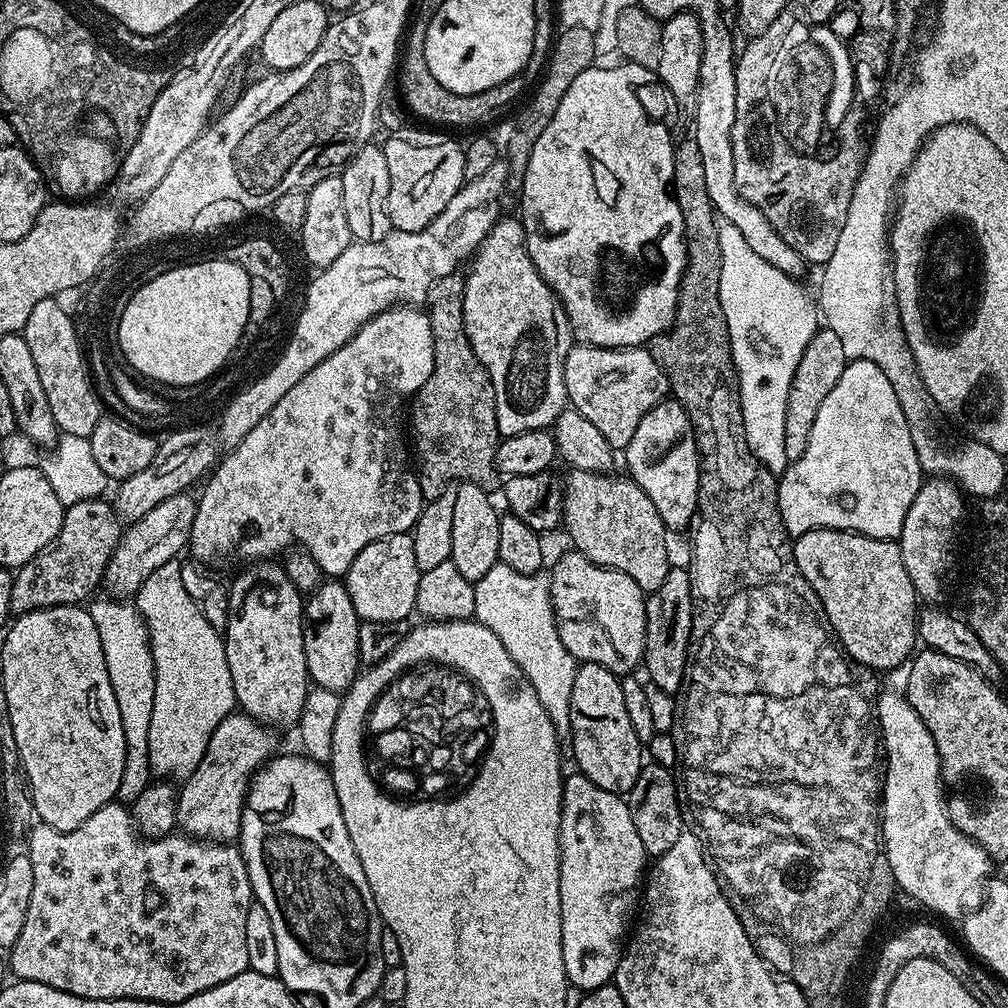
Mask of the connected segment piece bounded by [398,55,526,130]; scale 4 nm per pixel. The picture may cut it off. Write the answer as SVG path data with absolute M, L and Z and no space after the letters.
M401 55L398 60L398 80L400 76L400 92L404 95L404 104L416 116L421 116L424 120L429 120L429 125L439 126L444 130L456 130L452 128L472 128L475 124L484 124L491 116L496 116L511 100L516 100L524 92L526 81L523 75L515 76L512 80L502 82L498 86L494 86L490 90L482 90L478 94L454 94L450 90L446 90L446 86L442 86L442 82L438 82L438 78L434 78L434 74L430 74L430 66L426 66L426 60L416 60L416 68L408 68L408 60Z

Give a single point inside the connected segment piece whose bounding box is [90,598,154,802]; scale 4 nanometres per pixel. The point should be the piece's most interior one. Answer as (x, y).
(125, 645)

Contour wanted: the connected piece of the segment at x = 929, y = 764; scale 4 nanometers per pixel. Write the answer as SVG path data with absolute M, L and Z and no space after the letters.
M896 692L882 693L880 696L880 701L878 699L875 701L874 712L875 712L875 715L878 717L878 736L879 736L879 739L882 741L882 756L883 756L883 759L884 759L884 756L886 759L888 759L888 768L886 764L886 771L883 773L883 776L882 776L882 839L884 842L884 853L888 855L888 861L890 862L890 870L892 871L892 873L894 874L894 878L896 879L897 889L899 889L901 893L905 892L906 895L913 896L913 898L916 899L918 903L925 904L925 906L928 907L930 911L937 912L937 914L940 916L949 916L950 919L952 920L957 919L956 921L959 921L961 918L967 916L968 913L973 912L973 910L978 908L980 904L984 901L984 893L990 883L990 877L993 875L993 873L991 874L991 872L992 872L992 867L994 867L994 861L992 857L989 856L987 850L985 850L982 846L978 846L978 842L974 842L966 834L962 834L962 830L958 830L952 824L952 820L948 816L948 809L946 807L946 792L945 792L945 789L942 787L942 777L940 775L940 755L938 754L938 746L936 745L936 743L934 742L934 738L930 734L930 730L926 726L926 722L922 719L922 717L920 717L920 715L916 713L916 711L914 710L914 706L910 706L910 702L908 701L907 695L900 693L900 696L899 696L899 694Z

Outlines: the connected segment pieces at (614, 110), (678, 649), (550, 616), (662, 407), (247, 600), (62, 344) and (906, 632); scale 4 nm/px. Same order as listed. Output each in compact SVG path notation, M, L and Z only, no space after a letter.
M621 62L617 68L598 68L598 66L591 66L582 70L582 74L578 74L578 78L571 82L570 88L566 90L566 94L562 97L562 102L559 102L558 108L554 113L554 118L550 119L550 124L546 126L542 134L539 135L538 140L534 144L533 153L530 154L530 162L526 168L525 178L521 184L520 191L518 193L518 199L520 199L520 213L518 213L518 219L521 224L524 225L524 241L528 247L528 253L530 258L534 262L534 266L540 274L542 274L545 282L550 285L553 290L556 291L556 296L559 297L560 303L564 306L564 312L568 315L568 321L572 327L573 337L579 343L592 344L596 348L638 348L647 345L649 340L652 340L656 336L661 336L663 332L667 332L673 324L676 323L676 307L680 301L680 283L684 277L684 268L688 265L688 245L684 243L684 212L678 210L678 202L676 197L672 195L672 179L674 178L674 158L676 157L676 149L674 147L674 139L668 133L668 128L660 120L651 120L648 117L648 112L644 109L644 104L640 101L640 96L636 93L636 88L652 88L657 87L658 79L657 73L653 69L646 66L633 64L629 62Z
M669 567L666 578L658 590L646 600L646 646L643 671L648 671L647 683L660 692L679 693L684 684L684 671L688 661L688 644L692 633L692 587L687 567Z
M497 563L482 578L475 581L474 610L475 620L482 626L494 630L498 634L498 642L506 646L506 654L514 658L514 662L522 670L522 674L534 686L534 694L538 694L538 702L546 708L546 714L550 714L550 722L556 727L556 737L562 742L567 741L572 735L570 726L570 694L574 688L574 678L578 661L562 646L562 638L558 634L556 615L552 609L552 599L548 589L549 577L544 574L531 576L530 574L518 574L518 570L510 570L510 566Z
M674 398L659 400L657 404L638 422L638 430L634 430L634 438L622 450L622 460L628 463L627 475L654 502L654 510L662 518L665 529L687 529L696 519L696 503L698 502L698 482L700 481L700 451L696 448L696 435L692 429L686 410Z
M252 562L247 565L236 576L236 581L231 581L228 590L228 624L222 629L224 637L224 649L226 650L226 662L230 662L230 678L234 682L234 694L236 695L236 703L245 712L246 715L252 716L254 719L269 726L277 726L276 724L292 724L295 725L302 714L302 706L306 702L306 694L310 687L308 678L308 667L306 666L306 650L304 649L304 606L305 601L302 594L294 586L294 582L290 582L290 578L286 578L283 567L276 562Z
M53 298L38 302L26 318L23 336L26 346L34 353L34 363L38 365L38 379L46 389L46 398L50 401L50 414L54 414L57 429L66 435L89 437L94 426L98 426L102 409L101 393L94 383L93 371L89 367L89 357L85 345L81 343L77 332L77 321Z
M815 528L795 537L792 553L798 570L818 594L840 647L857 665L869 670L896 668L913 655L918 644L918 594L910 574L906 574L906 566L902 566L902 550L897 541L845 532L843 528Z

